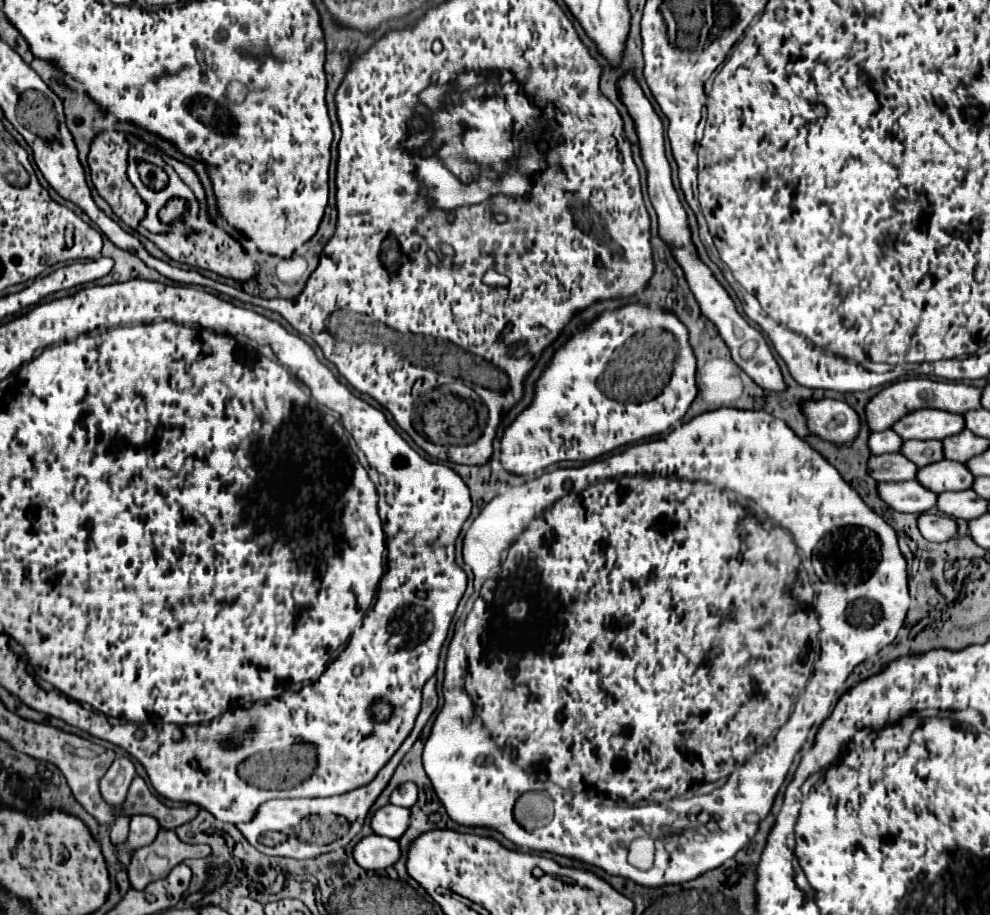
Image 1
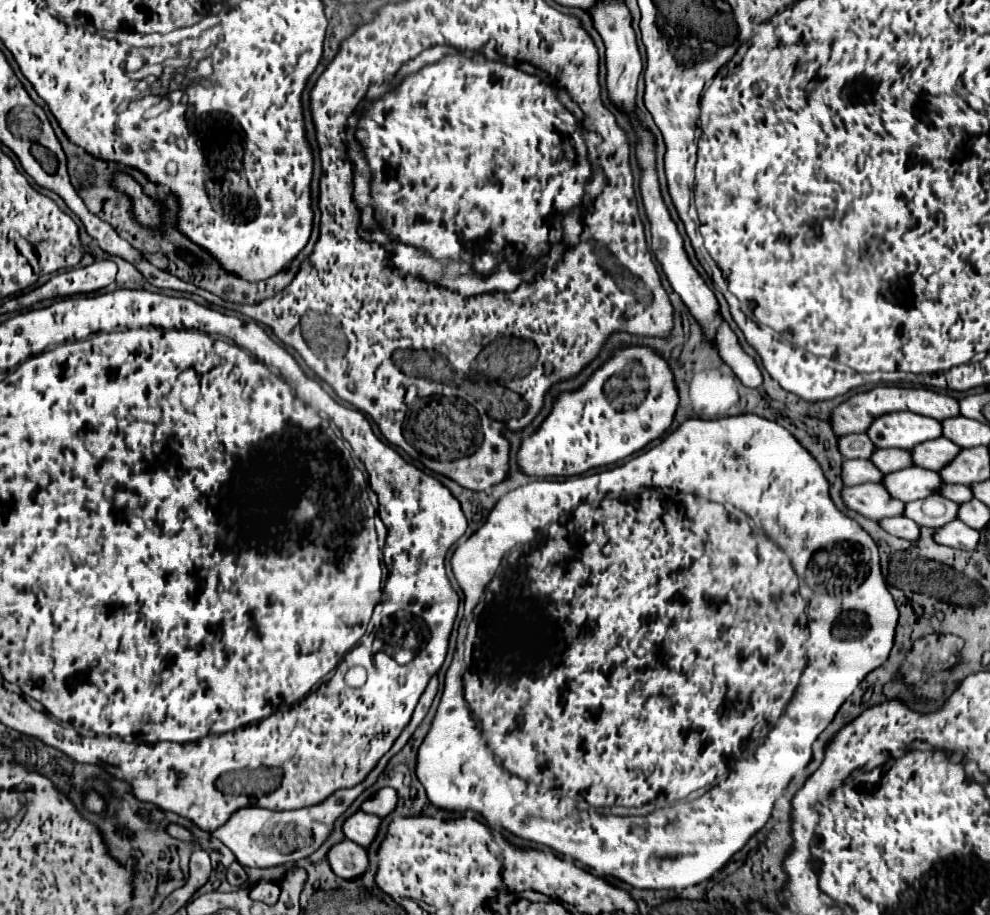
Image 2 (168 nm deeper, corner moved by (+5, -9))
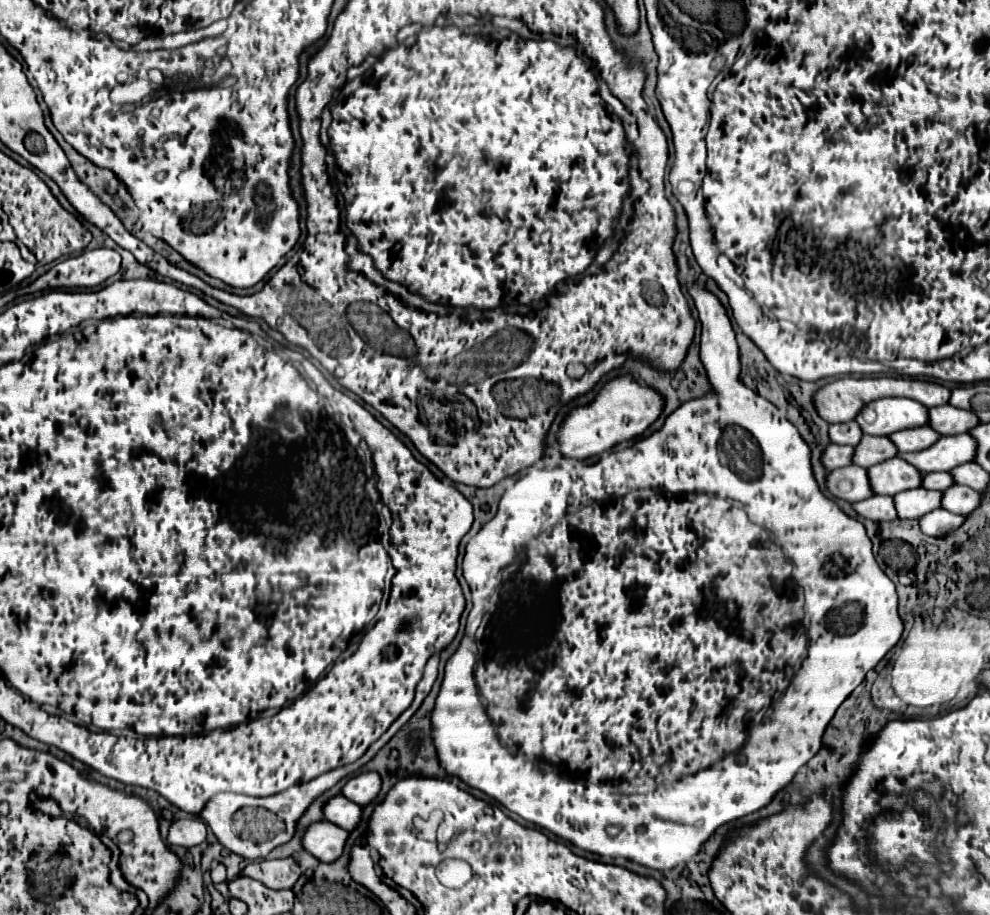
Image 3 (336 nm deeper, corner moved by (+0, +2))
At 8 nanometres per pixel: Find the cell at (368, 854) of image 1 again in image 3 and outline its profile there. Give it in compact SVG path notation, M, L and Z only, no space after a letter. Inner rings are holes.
M316 821L306 829L302 837L302 847L316 859L330 863L342 855L346 839L348 831L340 829L338 825L332 825L330 821Z

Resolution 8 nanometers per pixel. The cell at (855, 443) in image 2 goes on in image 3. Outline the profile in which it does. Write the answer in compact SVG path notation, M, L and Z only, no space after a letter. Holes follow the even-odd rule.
M848 421L848 423L838 423L838 425L830 425L828 429L828 437L832 443L838 445L858 445L862 431L858 429L856 421Z

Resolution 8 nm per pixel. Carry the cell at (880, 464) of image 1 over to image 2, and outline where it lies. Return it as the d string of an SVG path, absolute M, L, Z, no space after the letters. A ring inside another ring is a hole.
M845 460L843 480L845 486L857 486L865 482L883 482L883 472L871 460Z

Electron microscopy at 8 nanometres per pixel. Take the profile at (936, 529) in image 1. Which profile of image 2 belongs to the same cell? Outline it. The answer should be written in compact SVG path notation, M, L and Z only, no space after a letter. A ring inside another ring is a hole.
M899 516L899 518L889 518L889 520L881 520L879 522L883 530L887 530L889 534L897 536L897 538L905 538L909 542L917 542L921 532L919 532L919 526L913 524L911 518L905 518L905 516Z

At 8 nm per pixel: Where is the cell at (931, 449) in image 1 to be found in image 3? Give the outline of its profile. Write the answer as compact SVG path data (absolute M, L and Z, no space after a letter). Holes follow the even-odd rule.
M864 435L860 439L860 443L854 447L854 455L852 455L852 463L860 465L864 469L882 463L886 459L892 459L898 451L894 449L894 443L888 437L872 437L872 435Z

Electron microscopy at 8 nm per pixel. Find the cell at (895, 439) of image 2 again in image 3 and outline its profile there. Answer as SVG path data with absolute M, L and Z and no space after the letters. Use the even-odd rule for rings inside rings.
M884 397L866 403L856 423L864 435L890 435L894 431L926 425L926 407L902 397Z

